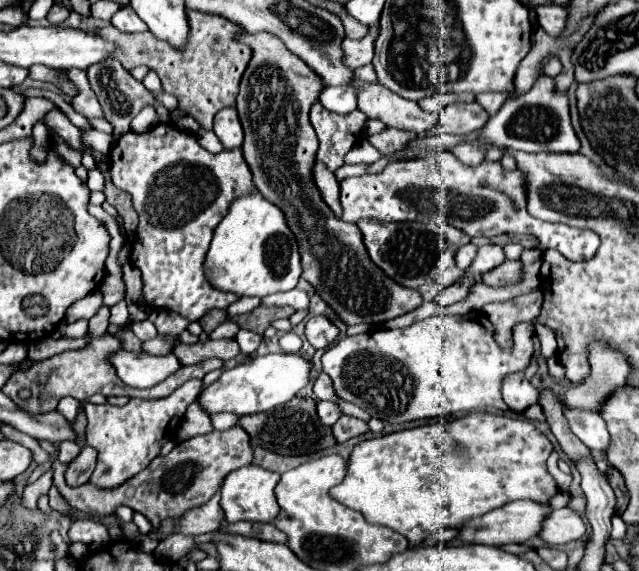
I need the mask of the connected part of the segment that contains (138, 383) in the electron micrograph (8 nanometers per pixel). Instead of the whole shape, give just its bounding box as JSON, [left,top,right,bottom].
[108,350,180,388]

